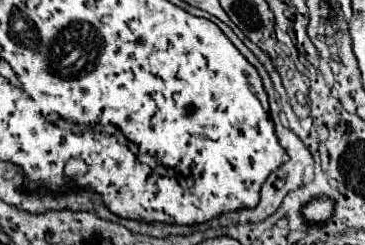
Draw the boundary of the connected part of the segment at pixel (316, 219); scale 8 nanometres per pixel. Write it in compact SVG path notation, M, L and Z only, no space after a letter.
M318 196L302 208L302 216L306 216L306 222L310 226L322 226L330 216L334 216L334 200L326 200L326 196Z

